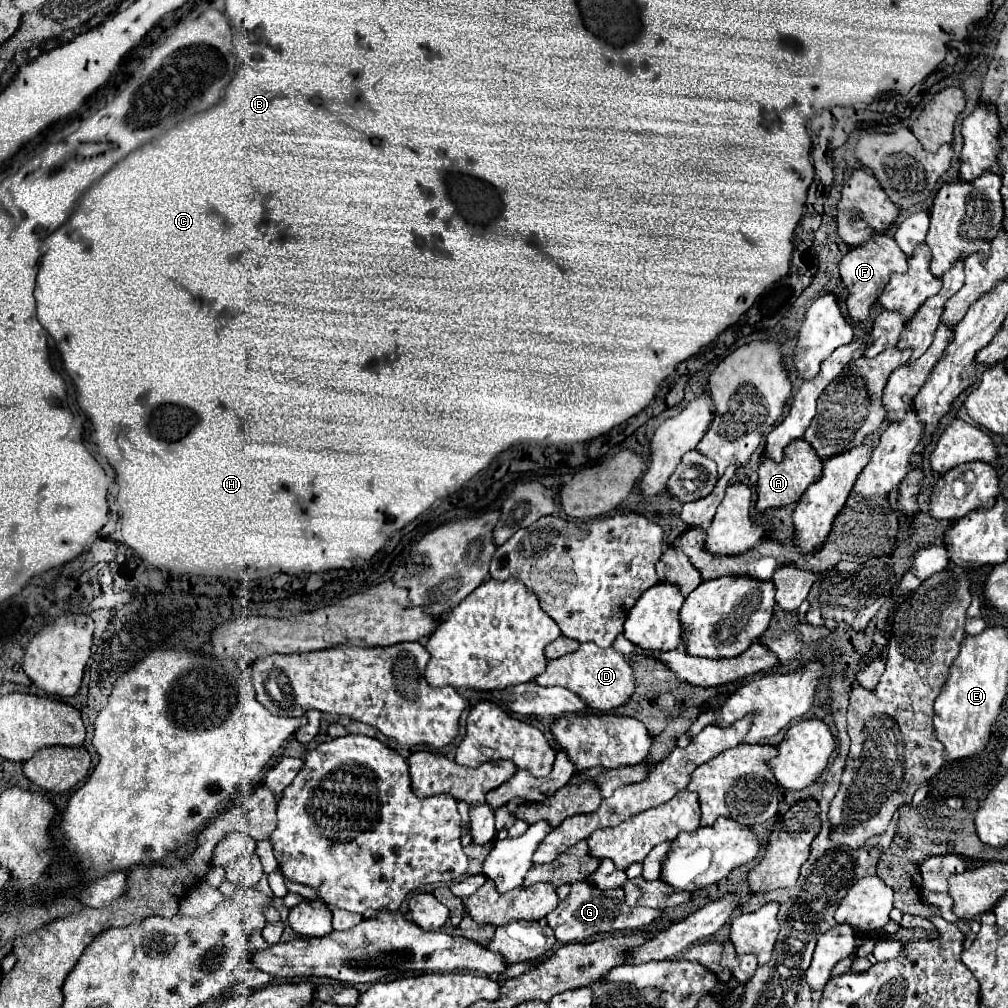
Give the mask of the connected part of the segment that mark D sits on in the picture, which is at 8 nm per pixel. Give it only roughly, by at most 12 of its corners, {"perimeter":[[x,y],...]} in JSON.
{"perimeter":[[594,642],[550,660],[540,686],[580,694],[594,710],[634,692],[628,658]]}

